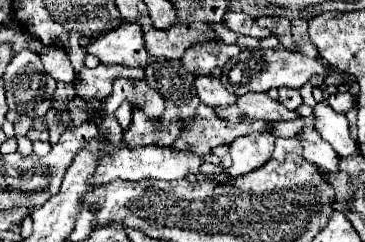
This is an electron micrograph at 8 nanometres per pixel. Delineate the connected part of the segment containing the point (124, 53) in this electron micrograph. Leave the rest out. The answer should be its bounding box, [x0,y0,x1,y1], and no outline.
[86,23,148,67]

